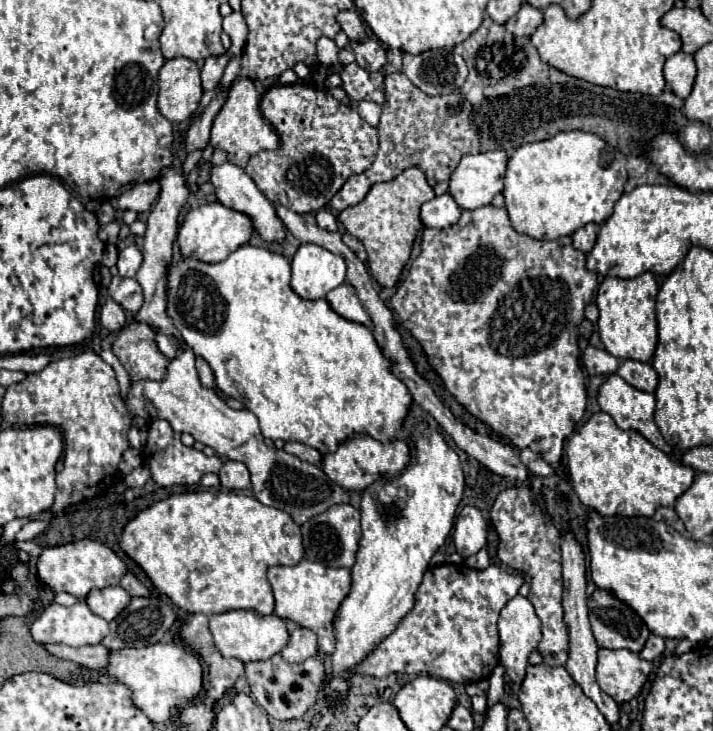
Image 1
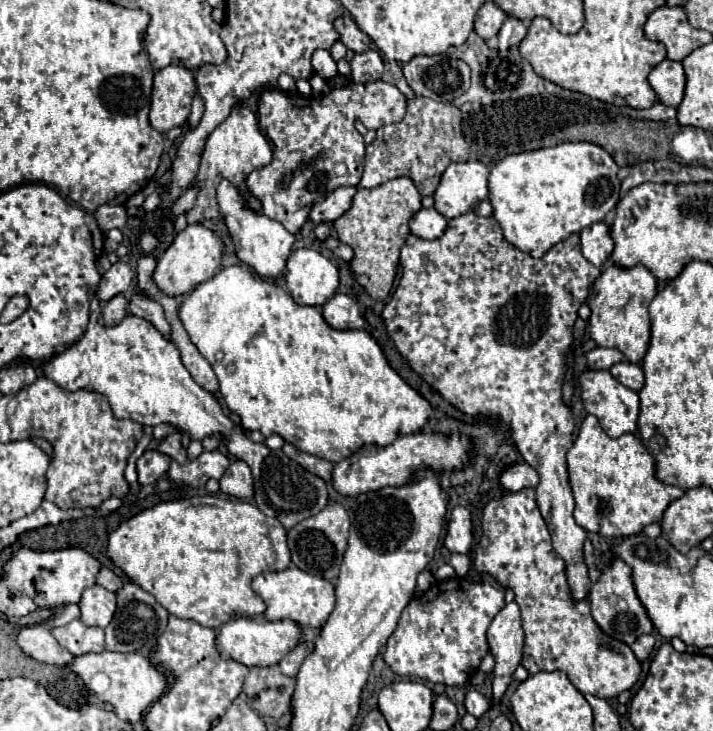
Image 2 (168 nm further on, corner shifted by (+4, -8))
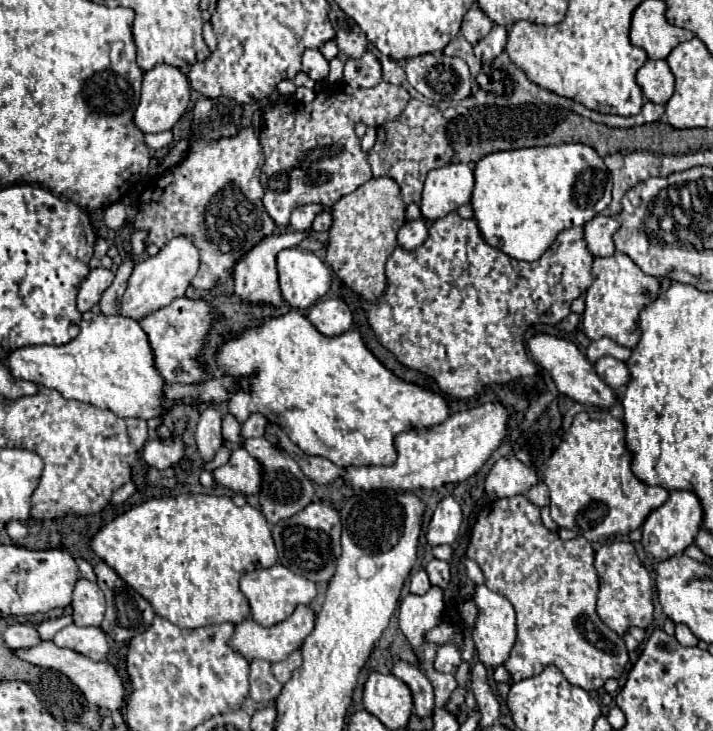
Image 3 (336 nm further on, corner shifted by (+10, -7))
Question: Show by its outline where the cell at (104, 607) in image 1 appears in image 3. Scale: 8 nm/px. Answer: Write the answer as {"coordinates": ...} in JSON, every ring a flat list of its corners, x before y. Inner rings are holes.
{"coordinates":[[79,578,75,582,71,606,77,626,99,626,105,614,105,596,95,582]]}

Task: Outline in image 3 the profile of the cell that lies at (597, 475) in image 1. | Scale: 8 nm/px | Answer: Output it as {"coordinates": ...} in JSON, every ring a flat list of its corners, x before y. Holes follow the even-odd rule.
{"coordinates":[[607,410,579,412,565,440,555,448,551,458,543,466,543,480,551,492,551,518,567,530,585,536,589,542,601,542,601,538,627,536,631,530,639,528,651,510,659,508,669,492,661,486,647,486,639,482,631,472,631,454,625,448,625,426,621,420,613,418]]}

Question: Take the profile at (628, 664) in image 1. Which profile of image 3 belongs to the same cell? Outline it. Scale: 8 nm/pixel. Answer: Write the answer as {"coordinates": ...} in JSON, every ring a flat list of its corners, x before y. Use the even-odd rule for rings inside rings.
{"coordinates":[[511,496,499,498,479,512,479,518,471,532,467,556,475,558,475,562,483,570,485,586,493,592,503,594,517,612,517,640,511,650,511,656,503,664,505,670,509,672,509,684,531,678,549,664,555,664,571,684,587,692,601,688,609,678,621,676,629,662,627,648,623,638,609,630,605,622,601,622,601,618,597,616,595,602,599,578,593,566,595,552,585,538,581,536,575,536,573,540,557,538,543,526,539,506,529,502,525,496]]}

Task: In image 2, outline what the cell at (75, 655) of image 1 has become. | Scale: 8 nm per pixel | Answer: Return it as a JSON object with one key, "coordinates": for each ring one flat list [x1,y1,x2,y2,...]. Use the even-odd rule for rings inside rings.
{"coordinates":[[43,625,23,627,17,635,17,643,27,655,31,655,33,659,37,659,41,663,51,663,51,665,65,667,65,665,71,663,71,659,75,659,65,647,61,647,55,641,51,631,45,629]]}

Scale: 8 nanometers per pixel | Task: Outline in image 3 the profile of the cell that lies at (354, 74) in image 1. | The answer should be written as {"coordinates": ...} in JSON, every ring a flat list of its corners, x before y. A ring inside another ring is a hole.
{"coordinates":[[381,82,373,88,358,89,355,93,319,92,313,102,289,102,277,104,263,114,263,128,259,132,259,142,265,154,265,164,261,170,261,186,265,190,263,206,269,216,275,220,277,226,289,226,289,216,297,206,303,204,323,204,331,208,341,196,351,194,361,184,371,180,371,170,367,162,367,154,361,150,359,138,355,134,355,124,363,122,367,126,381,126,385,122,394,120,405,110,409,102,409,92,401,86]]}

